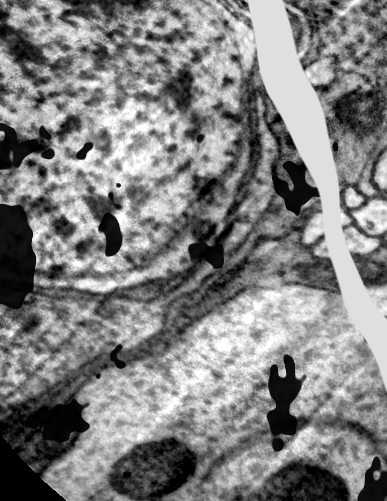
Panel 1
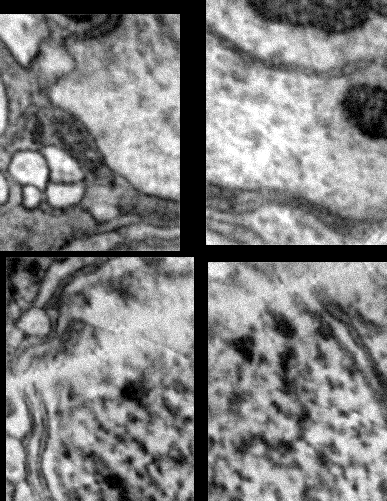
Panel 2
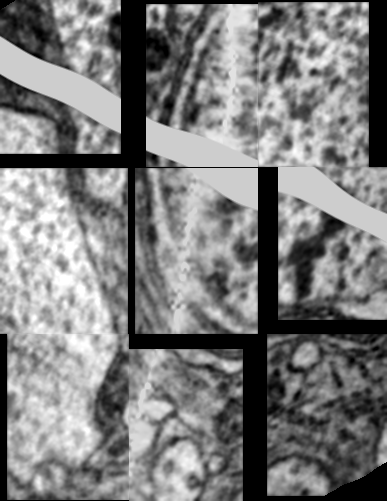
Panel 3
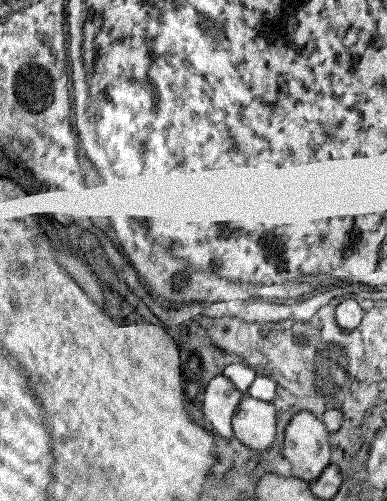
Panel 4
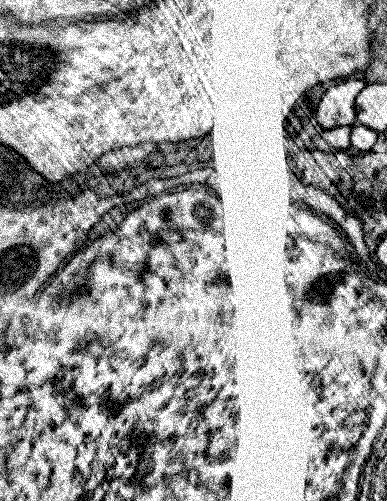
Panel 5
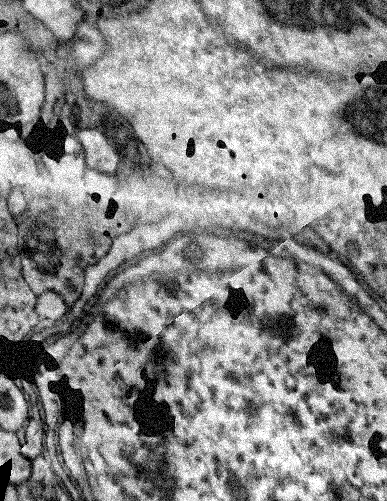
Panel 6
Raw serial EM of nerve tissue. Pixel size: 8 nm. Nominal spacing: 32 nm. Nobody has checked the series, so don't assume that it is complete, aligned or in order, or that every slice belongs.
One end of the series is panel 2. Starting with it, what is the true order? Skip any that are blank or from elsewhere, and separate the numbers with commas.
2, 1, 6, 3, 4, 5

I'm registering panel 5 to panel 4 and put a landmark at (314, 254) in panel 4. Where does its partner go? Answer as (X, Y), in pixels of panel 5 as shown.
(362, 310)

